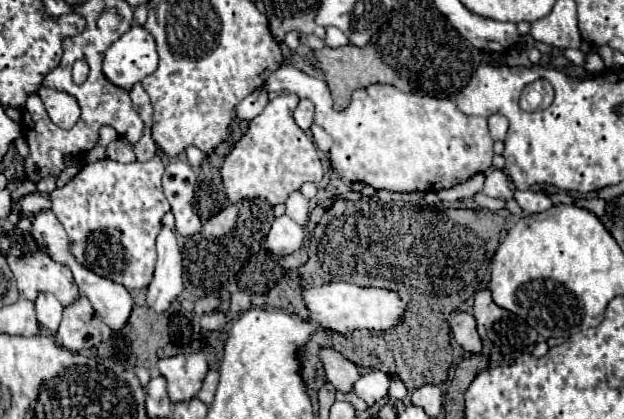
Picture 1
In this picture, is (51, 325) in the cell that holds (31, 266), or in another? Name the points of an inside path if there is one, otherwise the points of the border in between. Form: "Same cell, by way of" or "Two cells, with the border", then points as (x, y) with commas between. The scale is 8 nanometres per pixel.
Two cells, with the border (34, 302), (42, 293), (50, 292), (56, 295), (56, 297), (60, 300), (60, 303), (65, 308)

